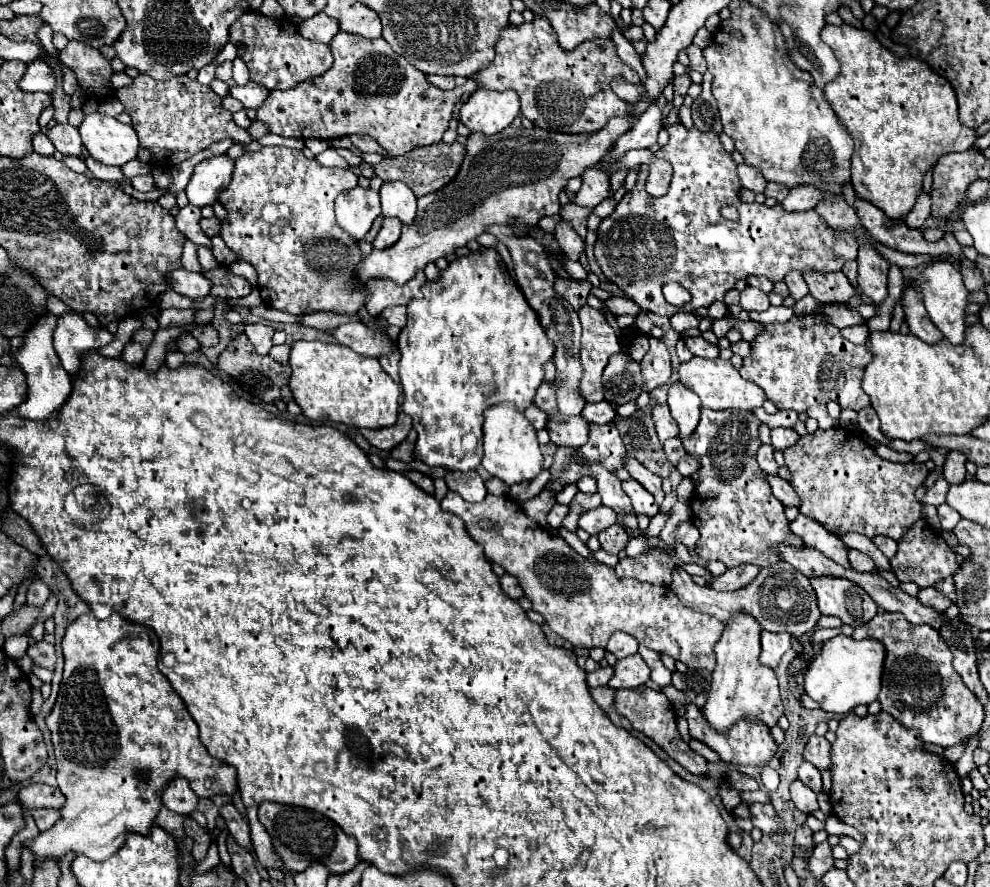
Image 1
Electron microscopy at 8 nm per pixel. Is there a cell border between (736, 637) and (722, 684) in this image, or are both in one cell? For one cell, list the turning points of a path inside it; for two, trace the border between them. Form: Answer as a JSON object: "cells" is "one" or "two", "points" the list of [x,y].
{"cells":"one","points":[[723,684]]}

